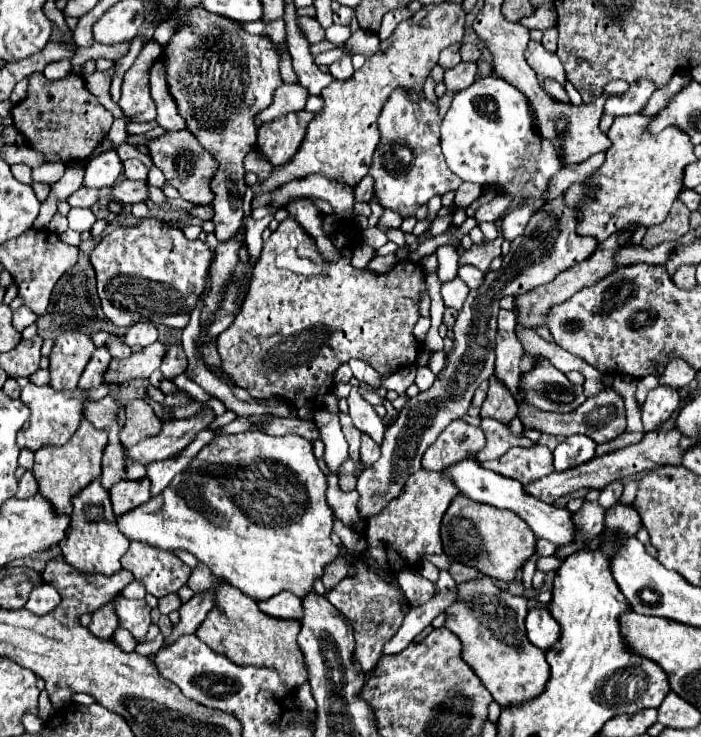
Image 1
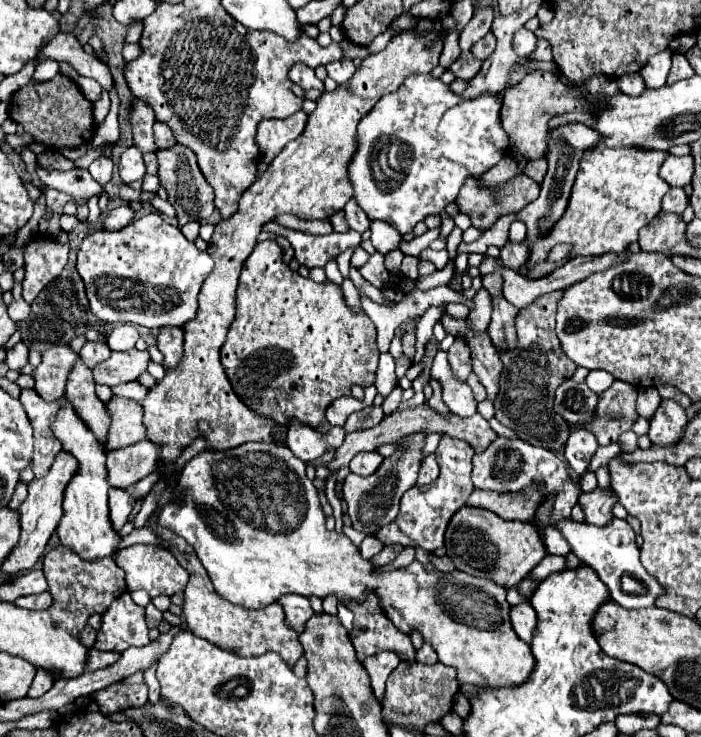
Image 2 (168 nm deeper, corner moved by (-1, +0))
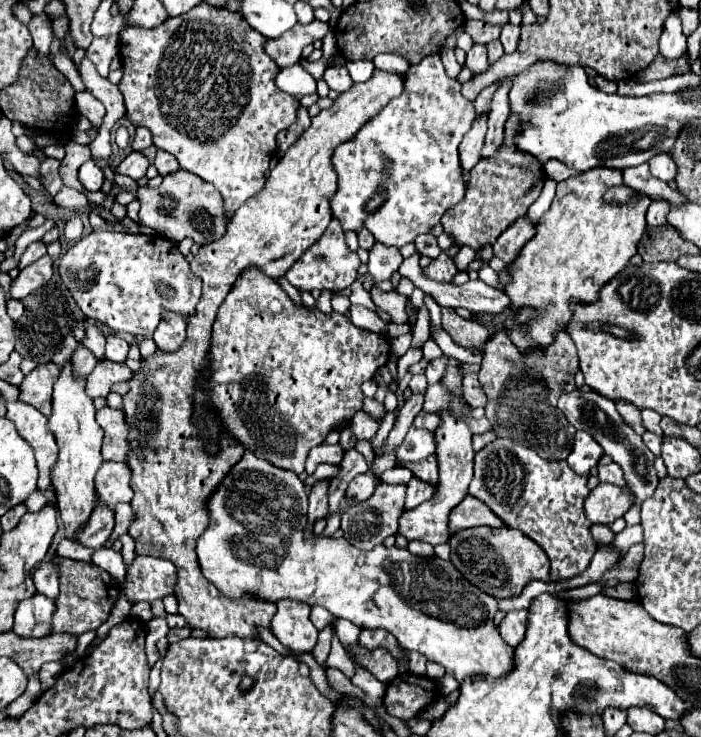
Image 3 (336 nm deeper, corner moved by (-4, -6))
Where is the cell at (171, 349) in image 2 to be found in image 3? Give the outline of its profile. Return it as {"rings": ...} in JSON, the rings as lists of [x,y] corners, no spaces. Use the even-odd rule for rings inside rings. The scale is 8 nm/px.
{"rings":[[[163,314],[163,322],[157,326],[153,340],[159,350],[163,352],[175,352],[185,342],[185,320],[175,318],[175,314]]]}

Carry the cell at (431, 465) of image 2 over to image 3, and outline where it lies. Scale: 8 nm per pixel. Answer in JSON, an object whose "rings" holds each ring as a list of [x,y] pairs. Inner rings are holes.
{"rings":[[[411,478],[411,482],[407,484],[407,500],[405,500],[405,510],[411,510],[415,506],[419,506],[421,502],[427,502],[435,492],[435,486],[429,482],[421,482],[419,478]]]}

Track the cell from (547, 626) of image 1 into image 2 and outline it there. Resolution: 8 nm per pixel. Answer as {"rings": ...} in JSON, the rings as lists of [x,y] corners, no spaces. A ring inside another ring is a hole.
{"rings":[[[528,602],[512,606],[510,622],[512,622],[512,630],[520,636],[520,640],[530,644],[532,642],[532,632],[536,628],[536,612],[532,610],[532,606]]]}

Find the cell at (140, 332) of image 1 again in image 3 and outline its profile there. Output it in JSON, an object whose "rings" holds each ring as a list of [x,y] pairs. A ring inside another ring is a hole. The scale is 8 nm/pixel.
{"rings":[[[109,336],[107,338],[107,348],[105,348],[105,358],[113,362],[123,362],[129,354],[129,342],[119,338],[119,336]]]}

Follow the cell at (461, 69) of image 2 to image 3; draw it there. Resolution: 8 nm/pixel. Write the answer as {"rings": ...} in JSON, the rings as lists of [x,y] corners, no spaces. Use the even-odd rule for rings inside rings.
{"rings":[[[473,44],[473,48],[467,52],[465,68],[469,68],[473,74],[481,74],[481,72],[485,72],[485,70],[489,68],[485,46],[481,46],[481,44]]]}

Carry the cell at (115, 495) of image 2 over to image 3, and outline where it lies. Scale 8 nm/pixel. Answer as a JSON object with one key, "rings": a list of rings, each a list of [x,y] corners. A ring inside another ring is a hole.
{"rings":[[[99,504],[95,508],[95,514],[91,514],[91,522],[87,524],[87,530],[79,534],[79,544],[91,548],[103,546],[109,540],[113,526],[115,526],[115,512],[109,506]]]}

